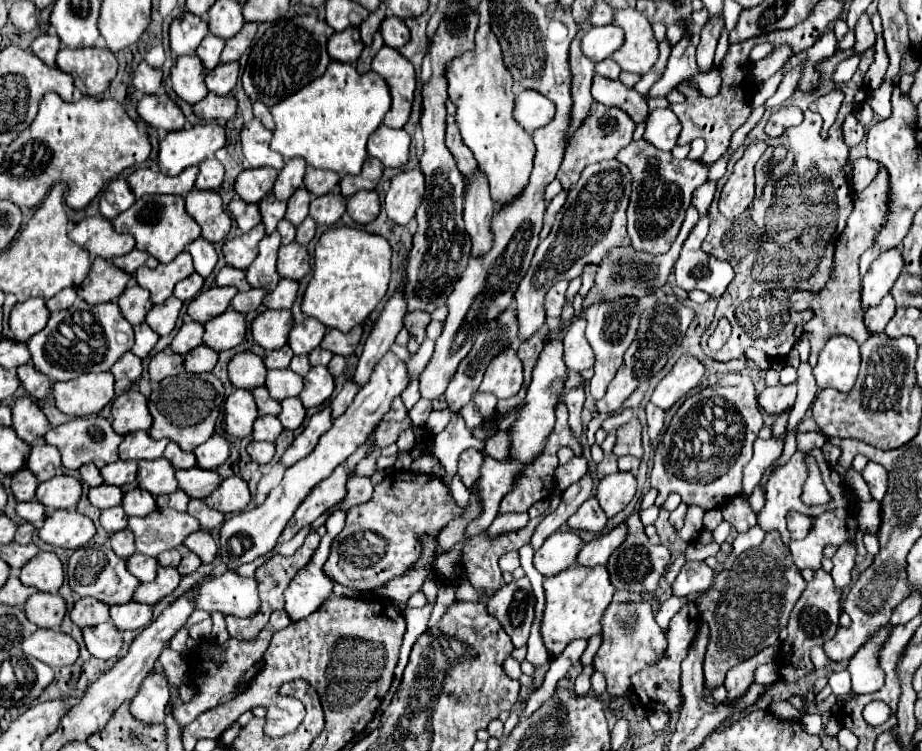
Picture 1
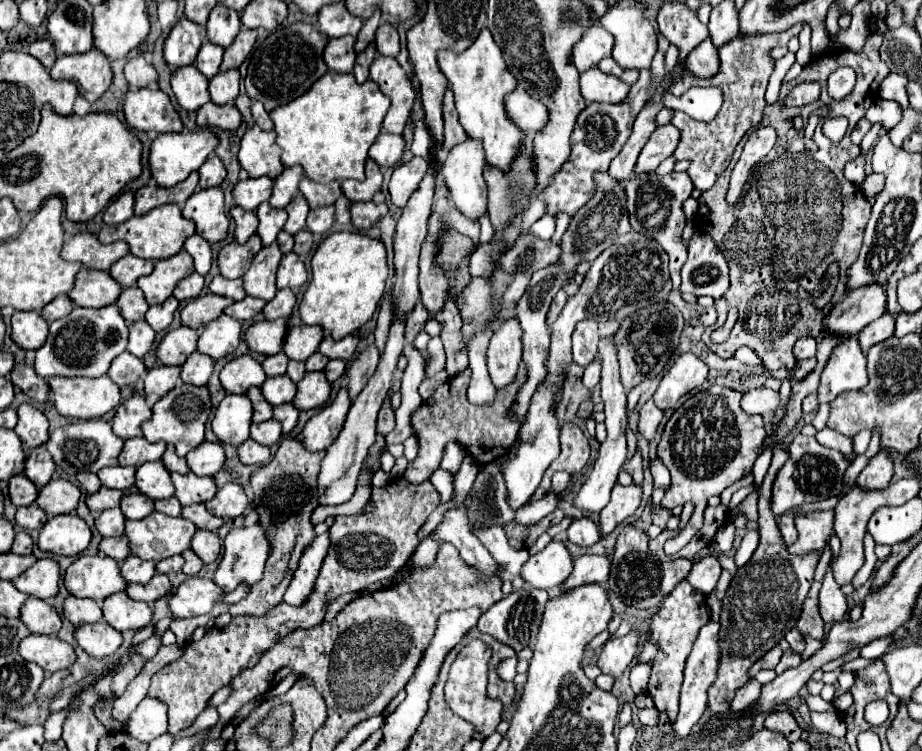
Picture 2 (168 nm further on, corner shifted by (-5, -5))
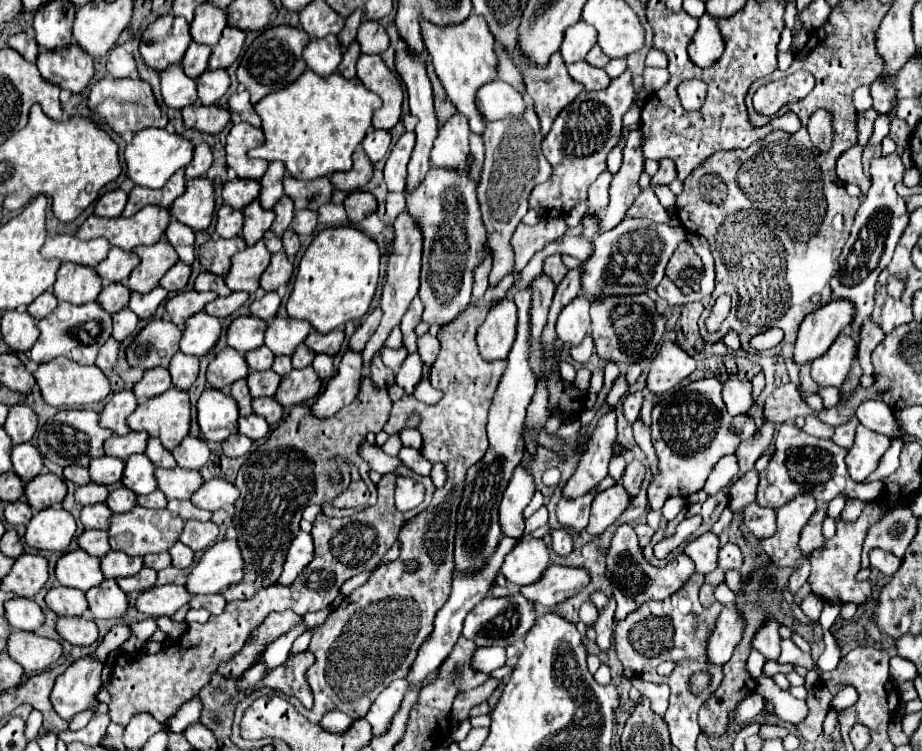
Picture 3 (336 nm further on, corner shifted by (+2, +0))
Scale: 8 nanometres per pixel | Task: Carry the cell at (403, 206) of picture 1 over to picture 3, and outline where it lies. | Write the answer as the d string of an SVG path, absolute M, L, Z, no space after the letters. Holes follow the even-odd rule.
M407 131L401 135L397 145L393 147L391 155L385 163L385 183L389 191L401 193L405 189L405 177L407 177L407 163L411 157L411 151L415 147L415 133Z

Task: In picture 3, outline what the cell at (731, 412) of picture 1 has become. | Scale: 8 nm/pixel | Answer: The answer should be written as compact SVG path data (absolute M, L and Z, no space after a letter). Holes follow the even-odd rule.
M717 379L695 381L663 397L663 401L653 407L651 439L659 457L659 475L649 485L651 509L661 509L667 497L689 497L701 491L717 461L735 453L739 443L755 433L755 421L749 415L733 417L725 411L721 387Z

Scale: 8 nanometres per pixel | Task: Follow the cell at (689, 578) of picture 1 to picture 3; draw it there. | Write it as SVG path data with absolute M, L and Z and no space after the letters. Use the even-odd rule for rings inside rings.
M711 531L703 533L685 547L685 553L691 557L697 573L701 575L707 575L713 569L717 569L717 551L719 551L719 539Z

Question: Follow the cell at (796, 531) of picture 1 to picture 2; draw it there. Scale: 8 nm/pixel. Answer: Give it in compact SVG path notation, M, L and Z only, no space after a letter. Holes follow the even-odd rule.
M782 514L776 518L778 522L778 528L780 528L780 534L786 542L786 546L794 544L796 542L796 526L794 526L794 516L792 514Z

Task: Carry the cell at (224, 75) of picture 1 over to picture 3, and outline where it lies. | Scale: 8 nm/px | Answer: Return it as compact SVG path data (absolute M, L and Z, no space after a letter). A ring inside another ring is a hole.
M225 69L205 71L197 79L197 93L203 105L215 105L229 89L229 73Z

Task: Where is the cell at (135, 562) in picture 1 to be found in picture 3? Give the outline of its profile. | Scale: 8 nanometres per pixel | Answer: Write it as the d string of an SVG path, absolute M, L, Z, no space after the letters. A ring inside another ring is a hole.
M109 551L105 557L101 557L101 571L107 579L131 577L137 575L137 571L141 569L143 569L143 557L129 557L121 551Z

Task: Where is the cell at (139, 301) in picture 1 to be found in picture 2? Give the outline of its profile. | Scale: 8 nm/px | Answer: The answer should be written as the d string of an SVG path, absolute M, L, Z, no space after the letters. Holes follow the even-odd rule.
M124 288L120 292L120 298L116 300L118 308L120 308L120 314L124 316L126 322L136 322L136 320L142 320L144 318L144 312L148 310L148 304L144 300L144 294L140 292L140 288Z

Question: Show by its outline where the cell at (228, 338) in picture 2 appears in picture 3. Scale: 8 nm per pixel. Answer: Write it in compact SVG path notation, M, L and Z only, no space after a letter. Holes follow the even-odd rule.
M201 311L187 319L181 339L181 351L187 355L201 357L215 347L219 335L221 335L219 319Z

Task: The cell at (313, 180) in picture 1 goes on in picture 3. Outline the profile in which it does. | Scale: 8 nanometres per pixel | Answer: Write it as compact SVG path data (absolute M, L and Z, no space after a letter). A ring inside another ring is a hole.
M285 175L283 187L285 193L295 201L295 209L317 211L321 205L329 203L333 195L333 183L329 177L301 181L301 179L293 179L291 175Z

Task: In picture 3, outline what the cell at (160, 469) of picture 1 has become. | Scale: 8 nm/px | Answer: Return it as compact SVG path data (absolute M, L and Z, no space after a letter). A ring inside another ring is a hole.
M143 453L131 455L125 461L125 471L123 471L121 483L127 489L135 491L137 495L147 495L147 493L155 491L157 489L155 463L147 455L143 455Z

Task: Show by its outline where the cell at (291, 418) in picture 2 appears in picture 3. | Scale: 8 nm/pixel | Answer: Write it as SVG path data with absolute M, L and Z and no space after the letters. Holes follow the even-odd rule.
M259 397L259 399L253 399L253 409L257 415L265 417L269 425L275 425L281 421L283 417L283 407L273 399L273 397Z

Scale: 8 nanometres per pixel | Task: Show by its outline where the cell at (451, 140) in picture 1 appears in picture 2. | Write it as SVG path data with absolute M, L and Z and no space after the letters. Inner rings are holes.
M446 88L444 92L444 100L442 100L442 116L444 116L444 144L442 144L442 154L450 152L452 144L460 144L462 140L466 140L466 132L458 122L458 112L454 108L454 94L450 88Z

